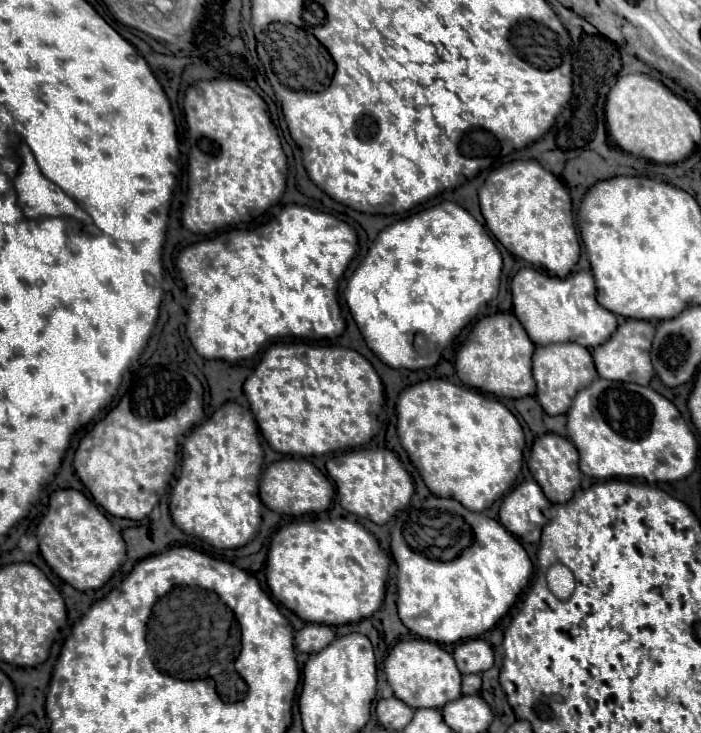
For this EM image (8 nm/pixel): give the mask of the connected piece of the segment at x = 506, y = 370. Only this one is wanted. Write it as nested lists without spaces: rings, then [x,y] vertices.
[[[499,312],[485,316],[473,326],[469,340],[457,352],[455,370],[461,382],[471,388],[517,400],[535,394],[535,380],[531,372],[533,350],[535,344],[529,340],[521,322],[511,312]]]

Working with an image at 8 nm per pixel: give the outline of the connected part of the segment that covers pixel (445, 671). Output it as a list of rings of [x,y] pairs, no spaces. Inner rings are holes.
[[[427,640],[399,642],[385,659],[385,678],[393,694],[411,708],[443,708],[461,696],[461,672],[449,652]]]

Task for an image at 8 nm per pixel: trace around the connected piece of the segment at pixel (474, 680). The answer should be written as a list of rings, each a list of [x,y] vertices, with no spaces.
[[[463,676],[463,694],[479,694],[481,690],[481,676]]]

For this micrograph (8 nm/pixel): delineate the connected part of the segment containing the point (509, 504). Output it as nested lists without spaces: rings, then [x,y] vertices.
[[[535,480],[523,482],[503,498],[499,522],[519,540],[539,544],[541,530],[548,522],[541,512],[543,508],[549,508],[549,500],[541,492],[539,484]]]

